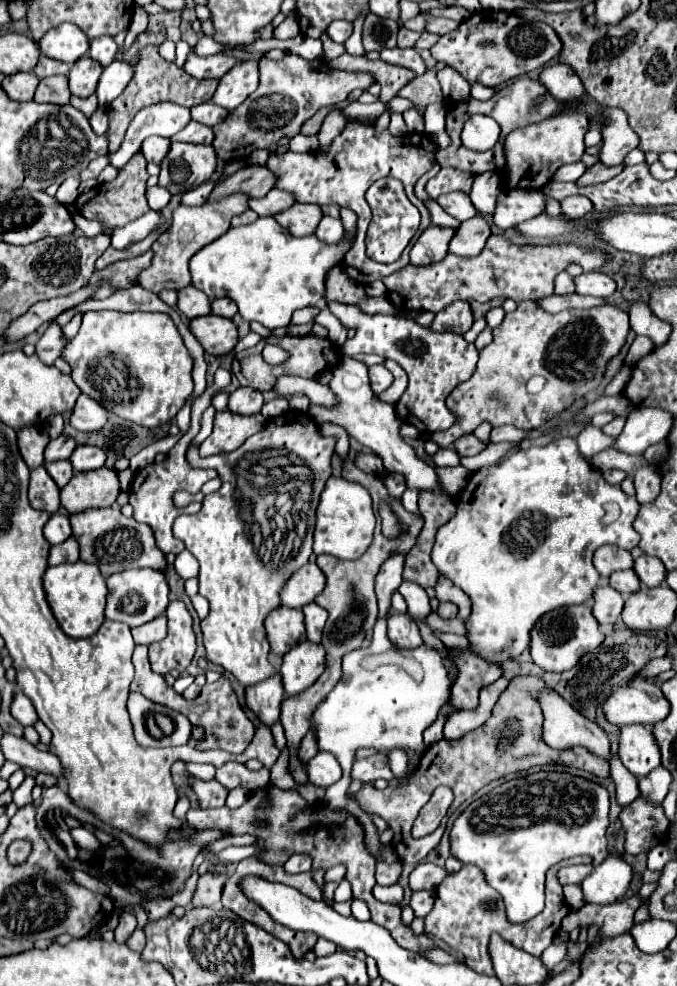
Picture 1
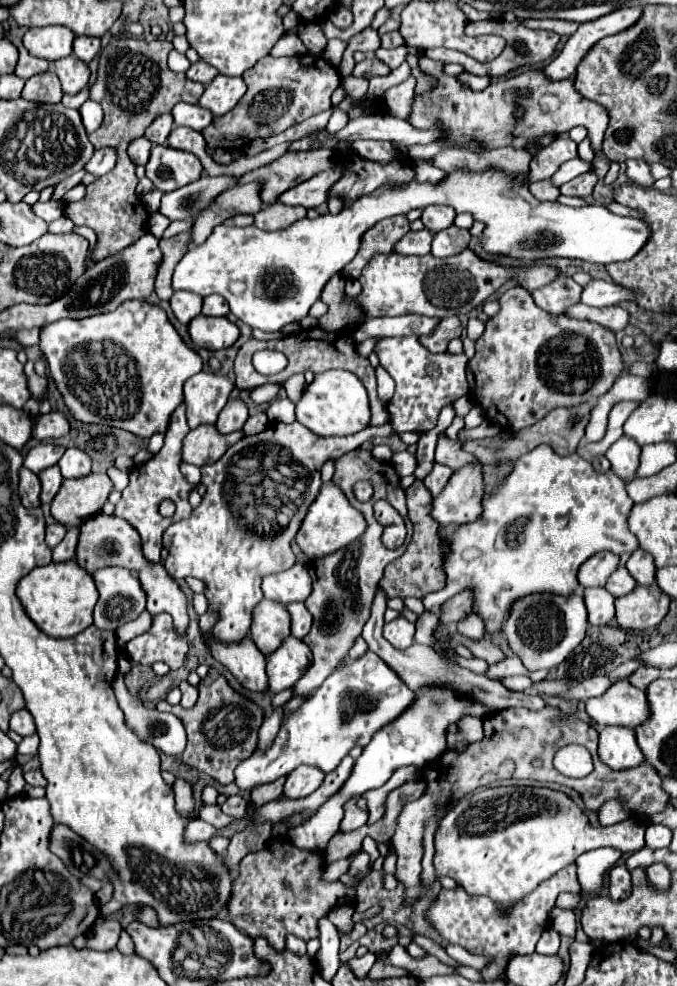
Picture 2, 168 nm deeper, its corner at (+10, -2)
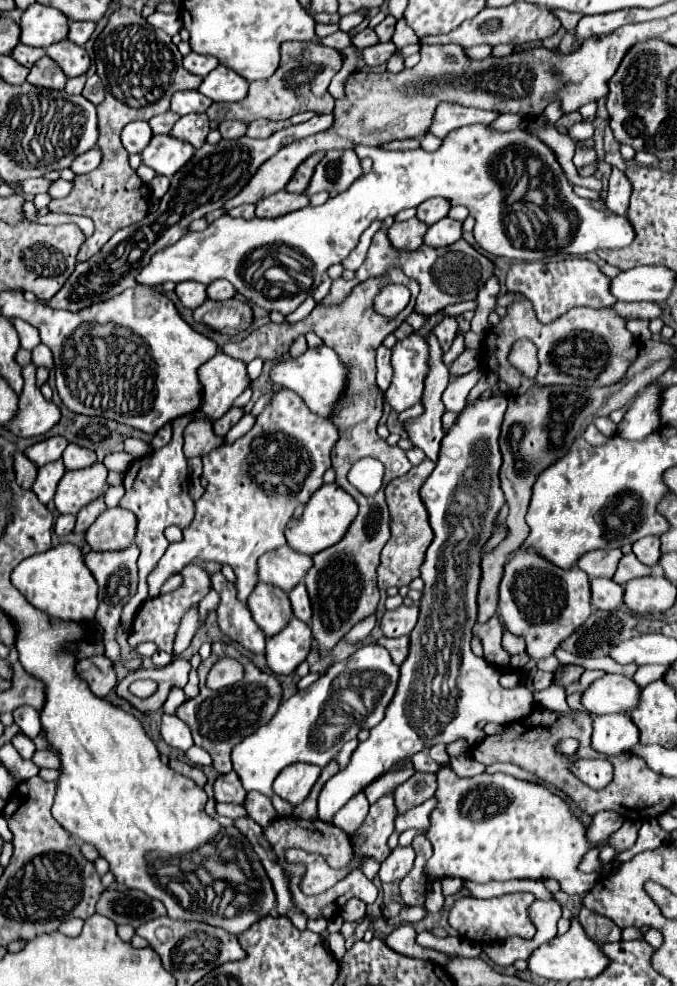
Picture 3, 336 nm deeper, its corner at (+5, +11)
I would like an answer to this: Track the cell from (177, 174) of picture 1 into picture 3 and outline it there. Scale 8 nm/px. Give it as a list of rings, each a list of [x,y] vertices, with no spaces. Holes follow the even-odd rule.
[[[153,136],[149,146],[141,152],[143,164],[153,168],[157,174],[173,176],[179,172],[195,154],[195,148],[173,136]]]

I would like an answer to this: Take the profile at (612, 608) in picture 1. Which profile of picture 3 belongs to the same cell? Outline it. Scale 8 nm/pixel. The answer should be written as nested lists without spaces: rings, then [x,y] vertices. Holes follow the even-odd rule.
[[[611,578],[591,580],[591,604],[597,610],[615,610],[623,602],[623,588]]]

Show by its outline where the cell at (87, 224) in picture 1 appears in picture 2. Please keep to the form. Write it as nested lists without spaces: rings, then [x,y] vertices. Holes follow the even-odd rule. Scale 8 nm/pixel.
[[[60,217],[48,225],[48,233],[68,233],[72,231],[74,223],[70,223],[66,217]]]

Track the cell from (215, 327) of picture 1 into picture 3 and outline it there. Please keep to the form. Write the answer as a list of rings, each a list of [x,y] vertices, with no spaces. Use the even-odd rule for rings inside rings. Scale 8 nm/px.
[[[235,298],[231,300],[223,300],[223,302],[211,302],[205,300],[195,312],[193,318],[197,322],[203,322],[207,326],[211,326],[213,330],[233,336],[239,334],[243,330],[247,330],[253,322],[253,312],[251,306],[245,302],[239,302]]]

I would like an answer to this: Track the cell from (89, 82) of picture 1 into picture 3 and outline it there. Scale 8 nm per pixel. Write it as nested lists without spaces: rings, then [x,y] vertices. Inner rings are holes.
[[[69,40],[51,44],[51,46],[47,48],[47,56],[53,58],[53,60],[63,68],[63,72],[65,72],[69,78],[87,74],[89,66],[91,66],[91,60],[89,60],[85,48],[73,44],[73,42],[69,42]]]

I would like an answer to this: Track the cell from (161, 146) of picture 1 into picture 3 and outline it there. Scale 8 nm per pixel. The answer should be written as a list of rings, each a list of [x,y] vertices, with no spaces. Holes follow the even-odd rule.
[[[129,122],[121,132],[121,142],[129,154],[139,154],[151,140],[153,132],[147,122]]]

